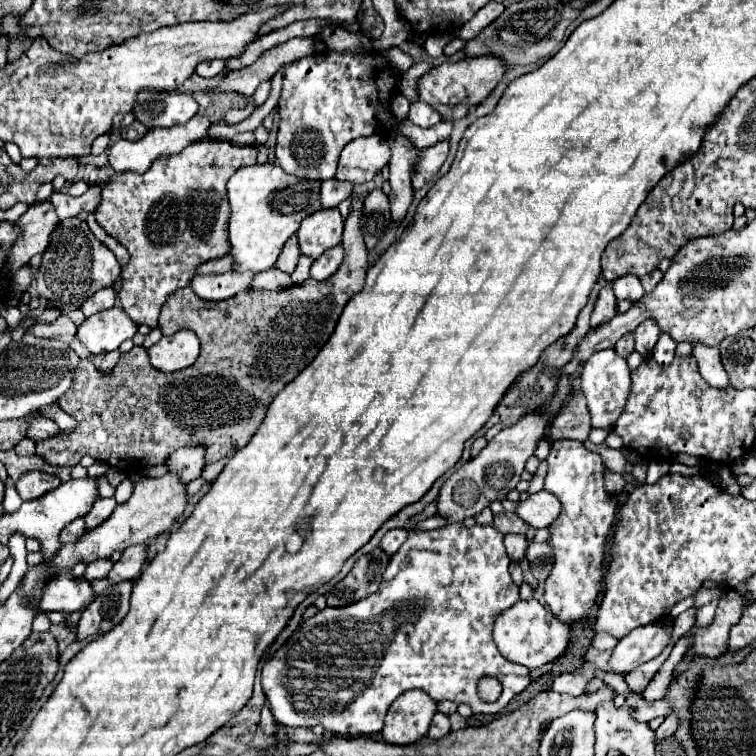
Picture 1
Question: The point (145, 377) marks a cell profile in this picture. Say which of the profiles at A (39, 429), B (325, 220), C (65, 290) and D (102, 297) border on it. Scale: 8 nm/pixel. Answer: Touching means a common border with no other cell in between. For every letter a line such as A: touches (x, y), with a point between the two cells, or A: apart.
A: touches (49, 438)
B: touches (342, 231)
C: apart
D: apart

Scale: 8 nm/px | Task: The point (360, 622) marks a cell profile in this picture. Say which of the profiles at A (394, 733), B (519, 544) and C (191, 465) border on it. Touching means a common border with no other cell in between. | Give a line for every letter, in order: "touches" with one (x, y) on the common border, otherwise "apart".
A: touches (399, 696)
B: touches (505, 548)
C: apart

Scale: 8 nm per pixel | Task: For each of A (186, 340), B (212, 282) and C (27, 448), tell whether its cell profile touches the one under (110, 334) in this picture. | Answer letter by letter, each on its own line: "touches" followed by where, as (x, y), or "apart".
A: apart
B: apart
C: apart

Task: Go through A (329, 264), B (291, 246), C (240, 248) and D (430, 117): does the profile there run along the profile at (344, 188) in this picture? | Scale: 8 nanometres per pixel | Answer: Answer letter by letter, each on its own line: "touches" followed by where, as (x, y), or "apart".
A: apart
B: apart
C: touches (319, 196)
D: apart

